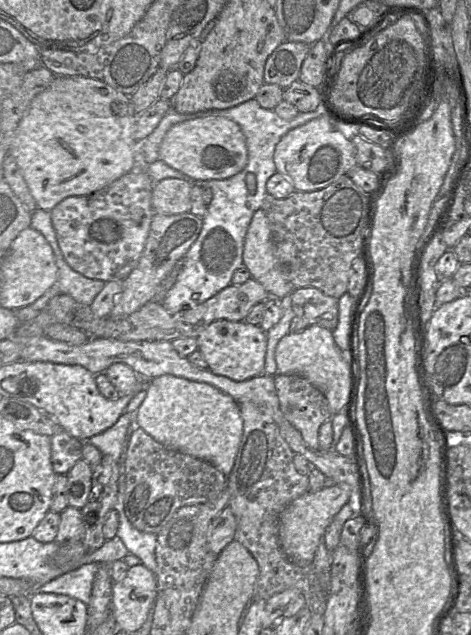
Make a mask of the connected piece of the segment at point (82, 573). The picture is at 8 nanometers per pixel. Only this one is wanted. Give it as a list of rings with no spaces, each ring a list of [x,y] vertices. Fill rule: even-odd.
[[[96,562],[83,564],[38,587],[37,591],[67,595],[88,605],[98,568],[99,564]]]

